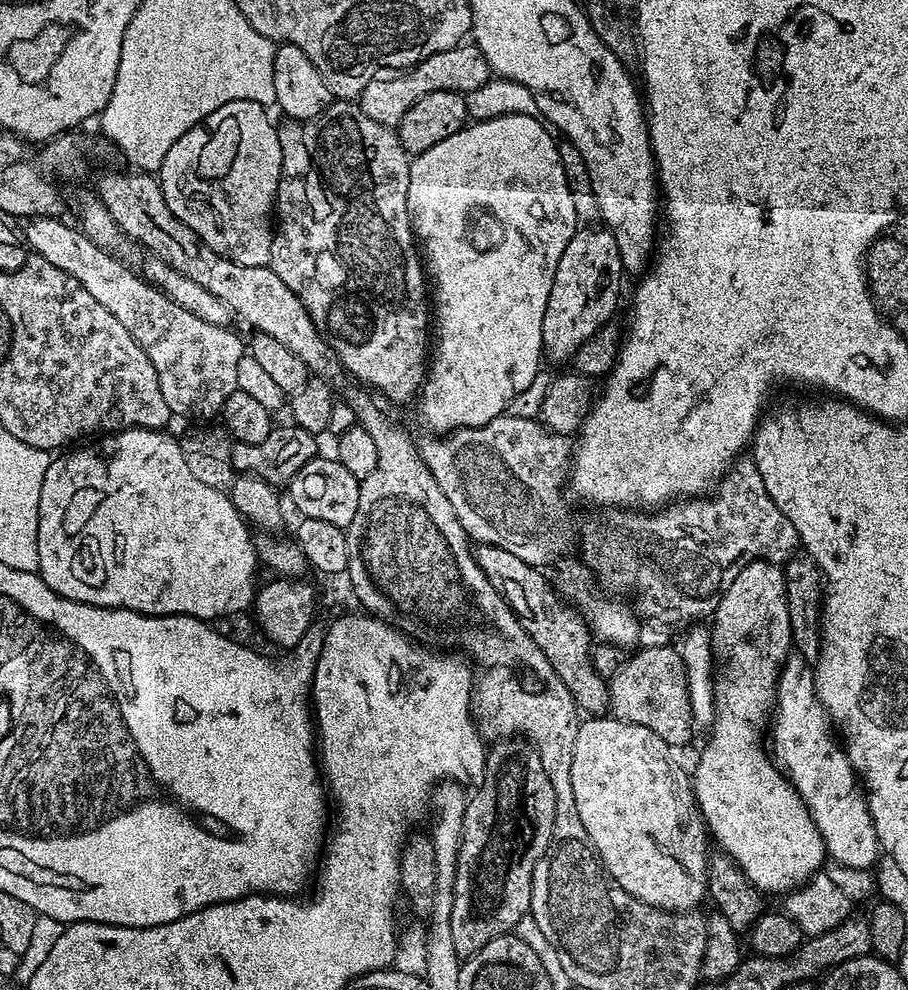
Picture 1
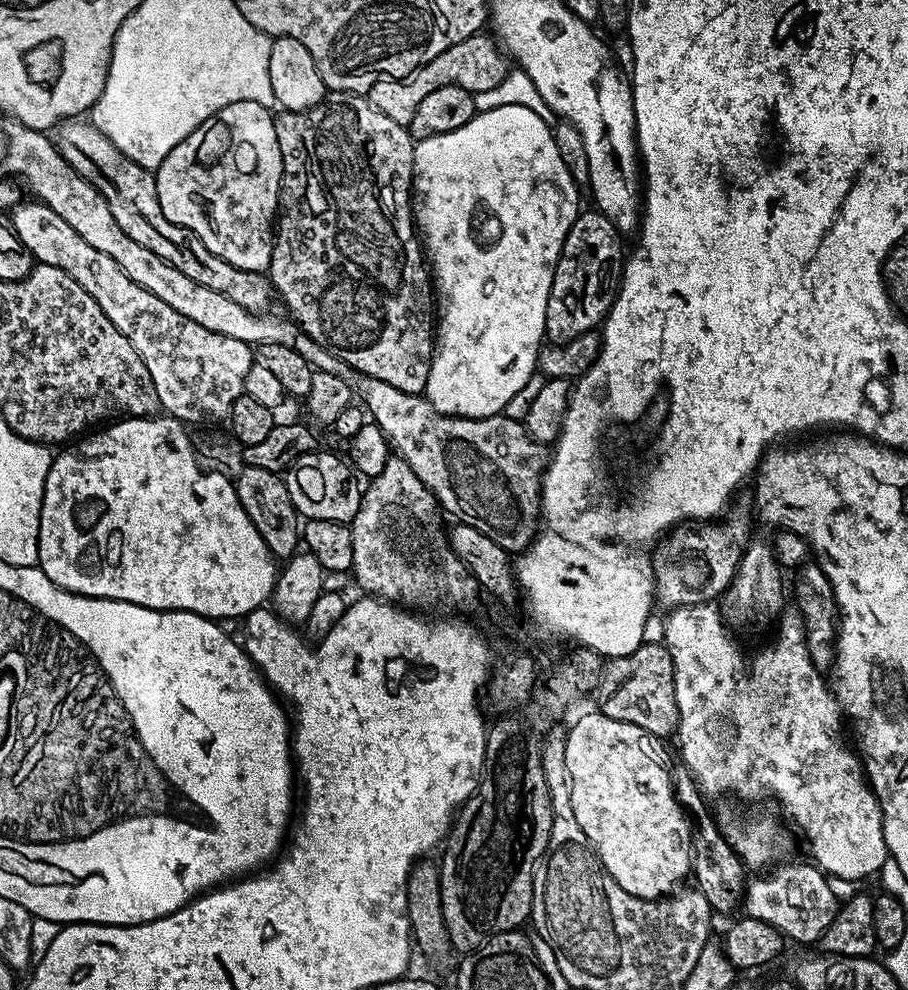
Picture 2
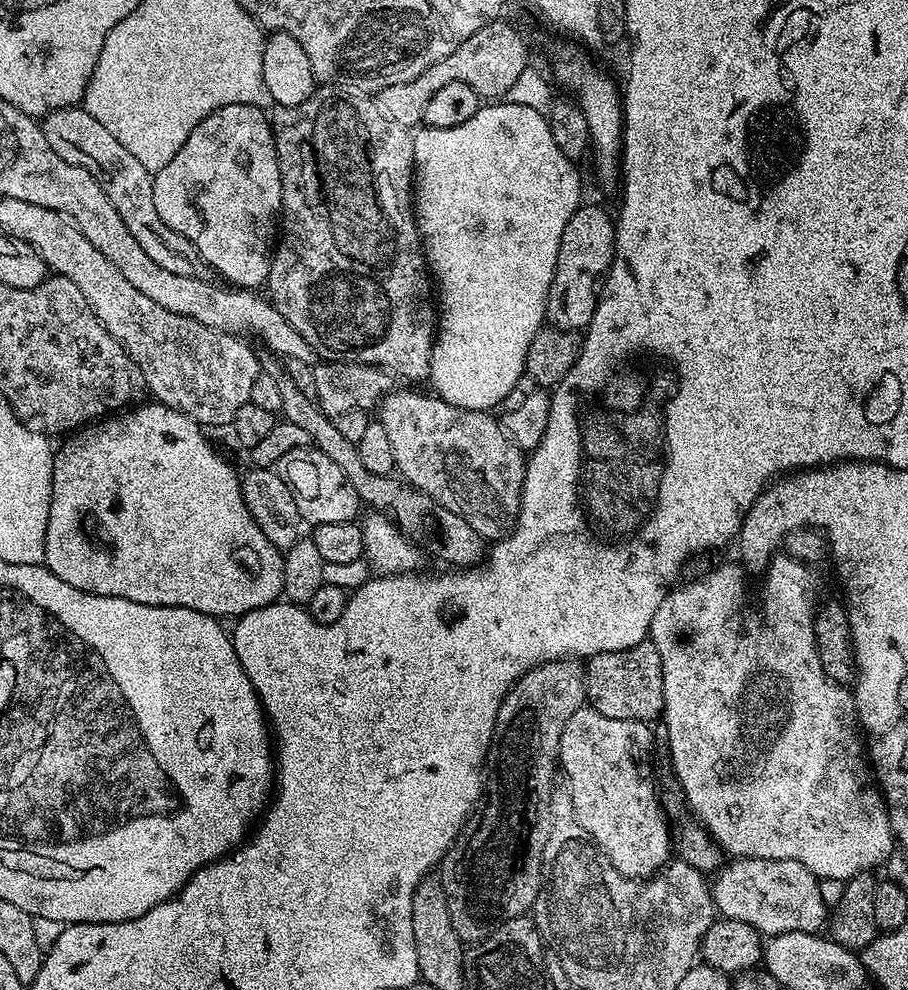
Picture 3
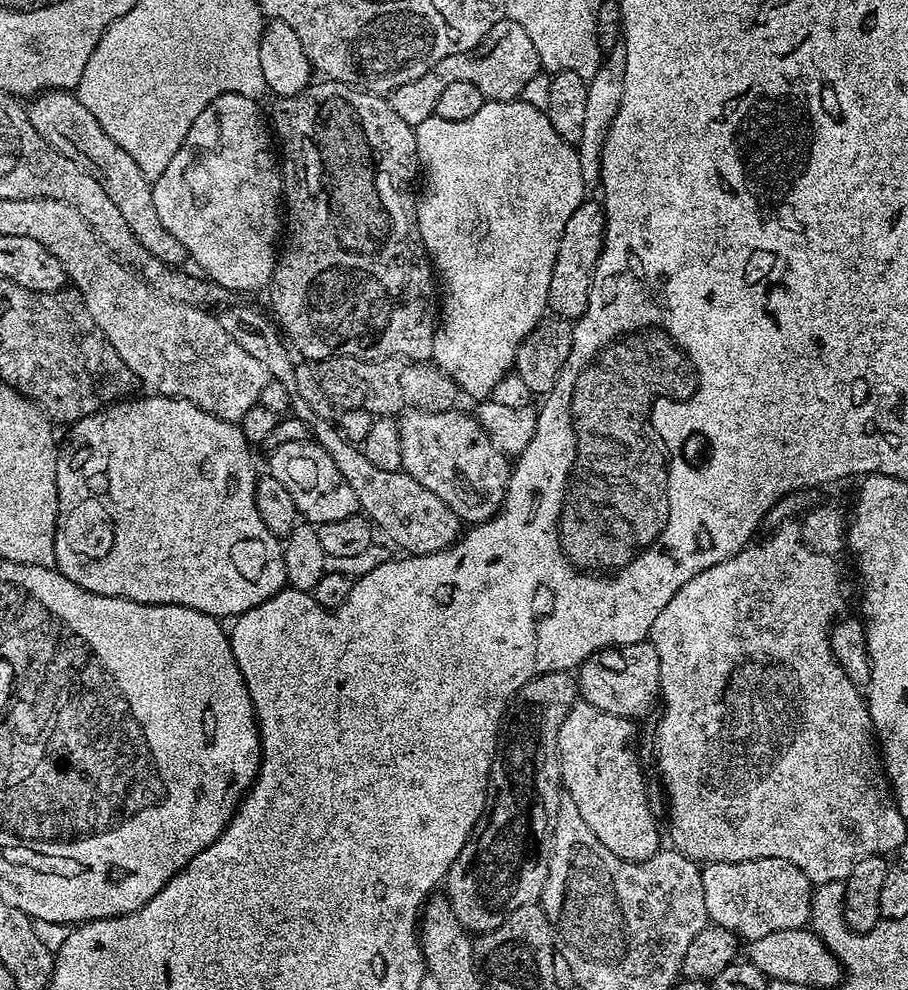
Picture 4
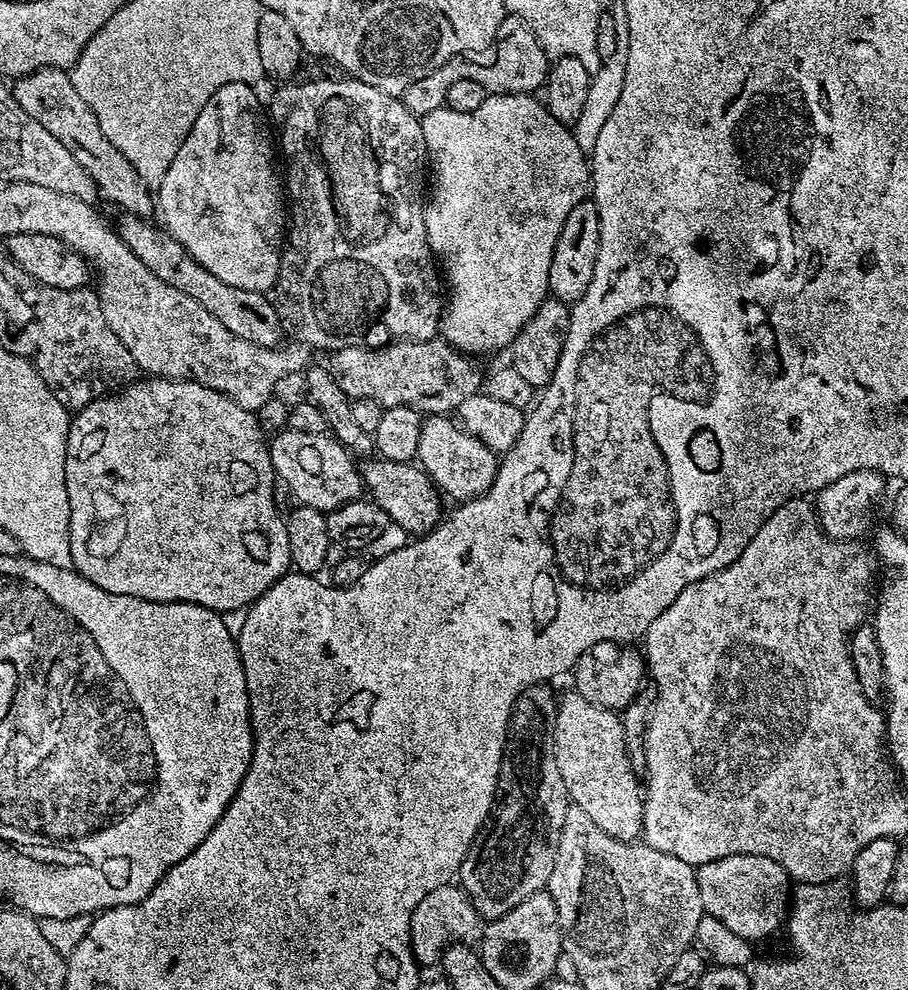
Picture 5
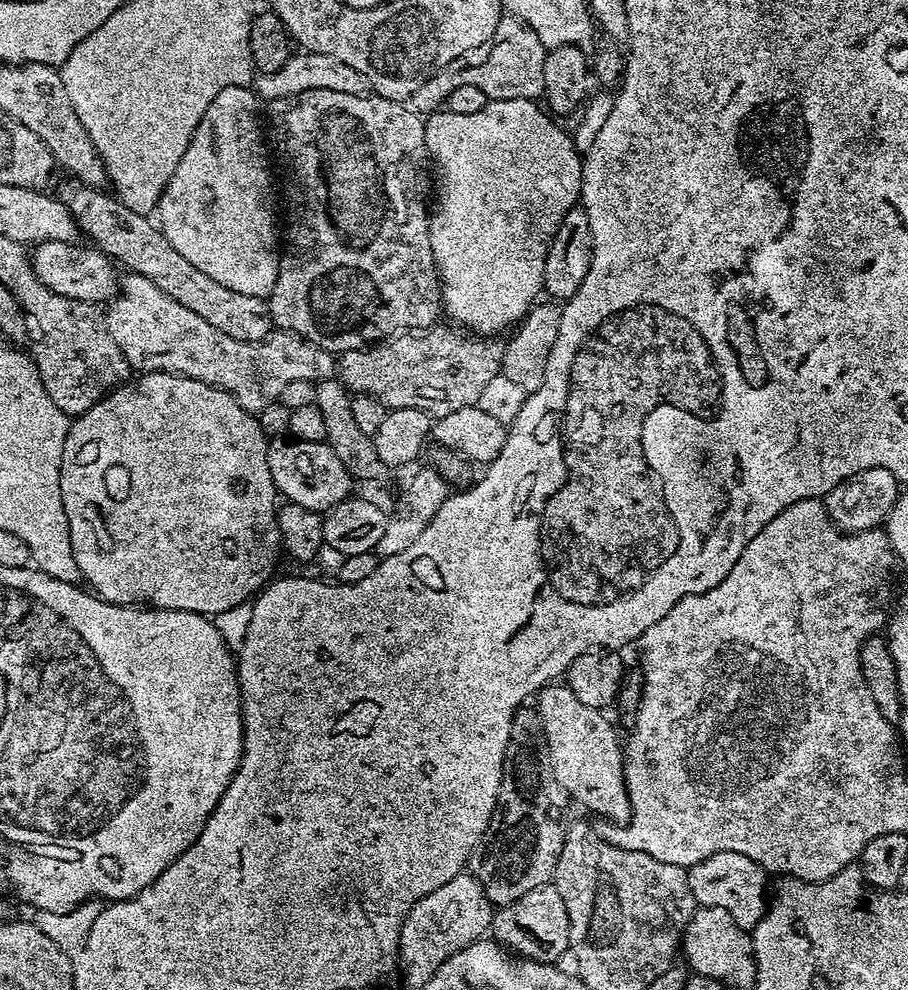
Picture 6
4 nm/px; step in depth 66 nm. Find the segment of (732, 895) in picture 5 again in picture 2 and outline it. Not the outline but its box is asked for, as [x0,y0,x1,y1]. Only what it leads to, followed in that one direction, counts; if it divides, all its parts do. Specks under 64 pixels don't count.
[742,863,841,945]

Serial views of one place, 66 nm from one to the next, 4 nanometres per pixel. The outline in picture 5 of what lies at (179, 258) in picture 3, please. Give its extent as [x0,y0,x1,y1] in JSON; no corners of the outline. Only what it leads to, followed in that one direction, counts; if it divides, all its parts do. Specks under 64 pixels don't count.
[11,68,154,218]

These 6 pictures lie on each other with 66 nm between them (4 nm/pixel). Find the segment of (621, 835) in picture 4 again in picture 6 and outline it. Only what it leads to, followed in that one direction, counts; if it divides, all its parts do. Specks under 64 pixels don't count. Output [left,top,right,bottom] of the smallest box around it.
[534,682,632,822]

